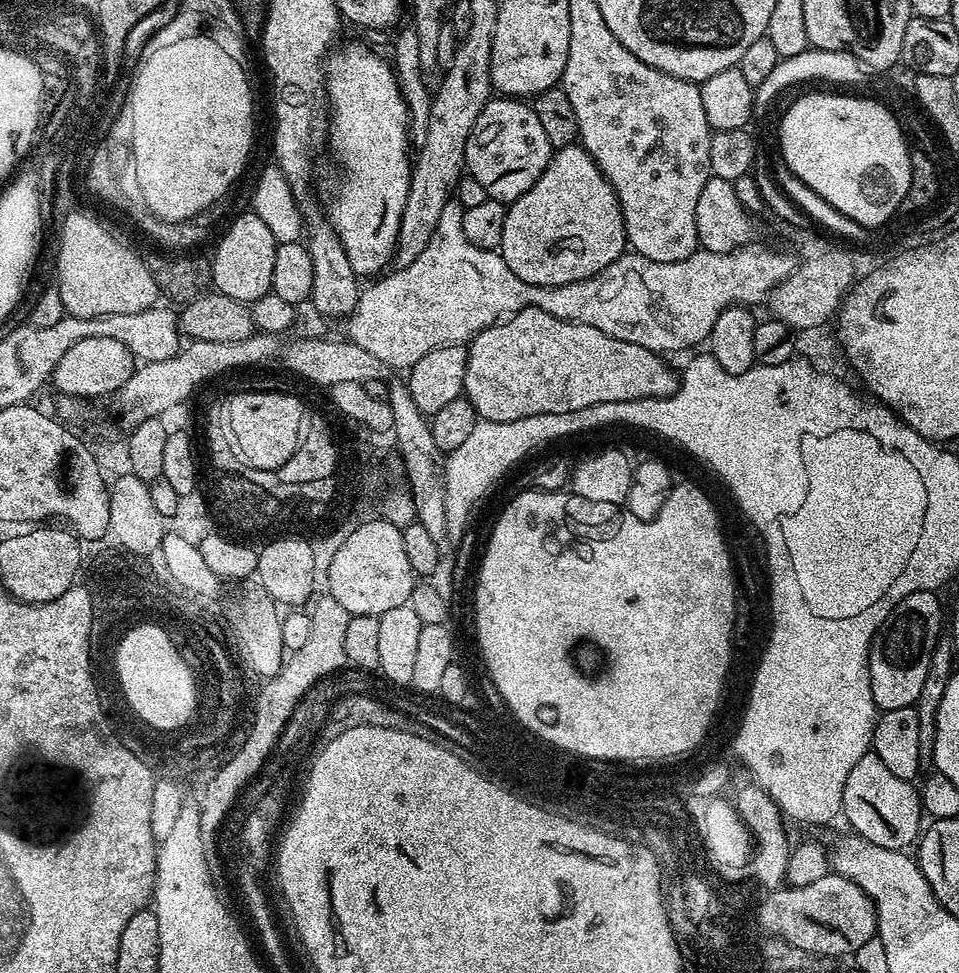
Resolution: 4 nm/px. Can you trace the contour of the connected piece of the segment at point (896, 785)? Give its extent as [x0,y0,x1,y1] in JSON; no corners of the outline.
[842,750,922,850]

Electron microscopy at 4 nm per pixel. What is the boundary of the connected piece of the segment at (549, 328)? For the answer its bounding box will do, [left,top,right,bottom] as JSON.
[463,308,678,422]

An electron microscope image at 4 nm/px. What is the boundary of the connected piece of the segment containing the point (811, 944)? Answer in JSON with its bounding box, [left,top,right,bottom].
[758,874,877,957]

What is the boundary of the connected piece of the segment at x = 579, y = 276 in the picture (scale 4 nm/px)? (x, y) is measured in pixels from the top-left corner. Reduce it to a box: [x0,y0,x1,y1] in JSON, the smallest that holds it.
[500,143,628,286]

